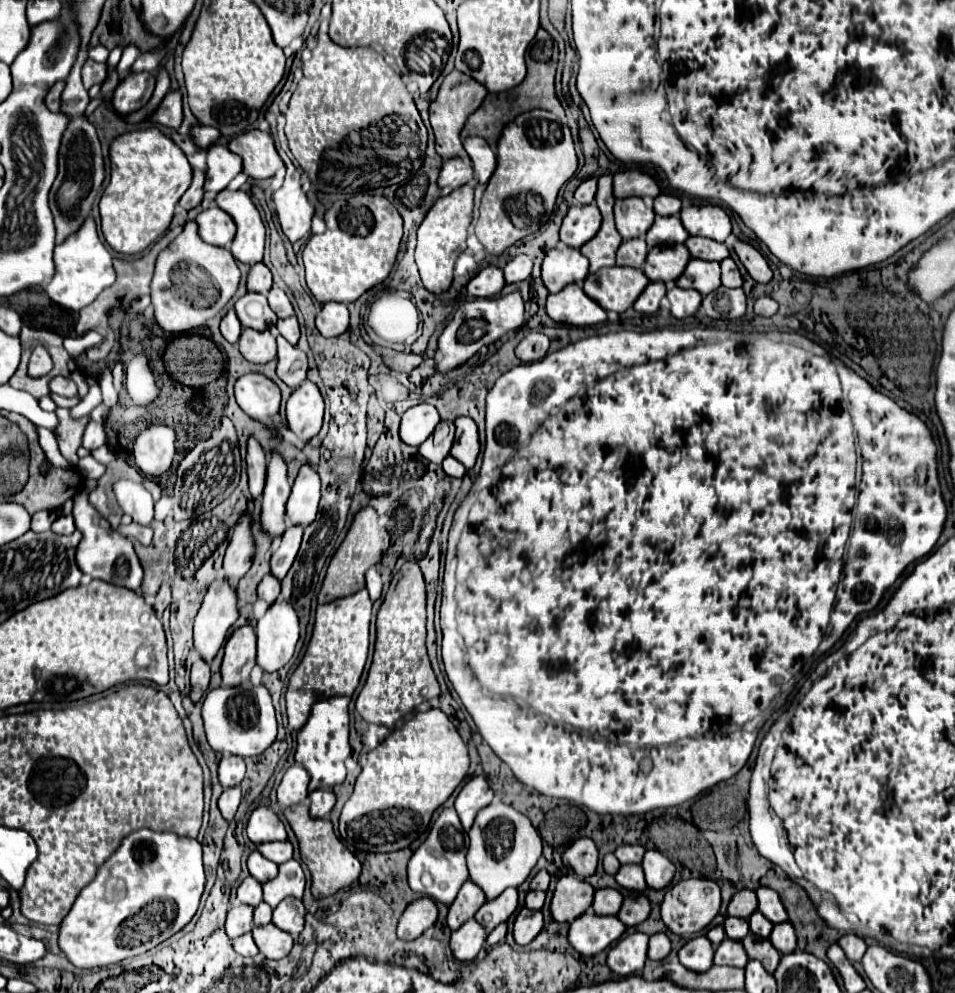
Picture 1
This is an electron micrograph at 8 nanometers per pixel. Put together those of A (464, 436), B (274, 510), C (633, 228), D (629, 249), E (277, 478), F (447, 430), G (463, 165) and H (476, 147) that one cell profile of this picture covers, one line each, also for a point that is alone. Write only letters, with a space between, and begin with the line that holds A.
A
B E
C
D
F
G
H

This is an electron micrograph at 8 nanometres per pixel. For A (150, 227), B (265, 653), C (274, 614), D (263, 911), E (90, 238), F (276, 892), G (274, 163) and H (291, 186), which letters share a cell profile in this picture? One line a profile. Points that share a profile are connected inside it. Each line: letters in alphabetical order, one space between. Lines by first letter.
A
B C
D
E
F
G
H

